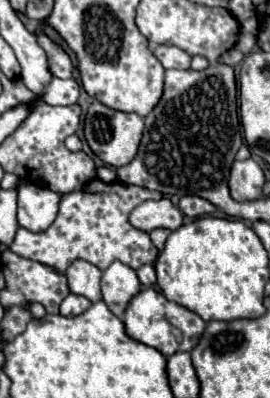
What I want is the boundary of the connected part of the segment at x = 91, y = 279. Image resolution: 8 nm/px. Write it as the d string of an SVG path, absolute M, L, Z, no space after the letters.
M78 259L78 261L74 261L68 267L66 277L68 277L68 285L70 285L72 293L84 295L92 303L102 299L100 297L100 277L102 277L102 271L96 265Z

